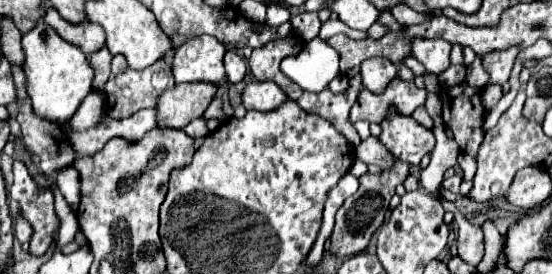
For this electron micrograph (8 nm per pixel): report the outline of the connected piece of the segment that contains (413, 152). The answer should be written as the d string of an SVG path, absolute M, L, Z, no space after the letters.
M389 114L389 118L381 124L383 146L399 160L405 160L413 166L421 164L425 154L431 154L435 148L435 136L431 130L421 126L411 116Z

